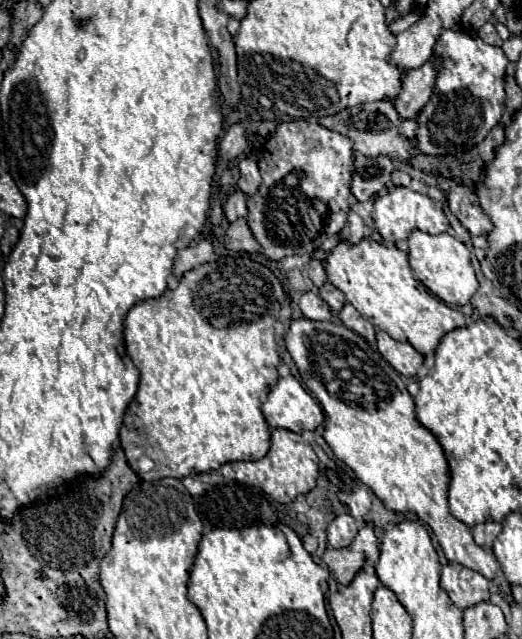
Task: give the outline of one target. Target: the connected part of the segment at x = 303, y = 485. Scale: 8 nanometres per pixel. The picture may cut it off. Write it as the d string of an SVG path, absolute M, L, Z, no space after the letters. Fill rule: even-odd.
M287 429L271 431L271 449L259 461L235 461L225 463L221 467L221 475L229 481L237 481L243 485L251 485L263 489L267 495L277 499L279 503L291 503L297 495L309 493L317 483L317 455L309 443L303 441L299 433Z

